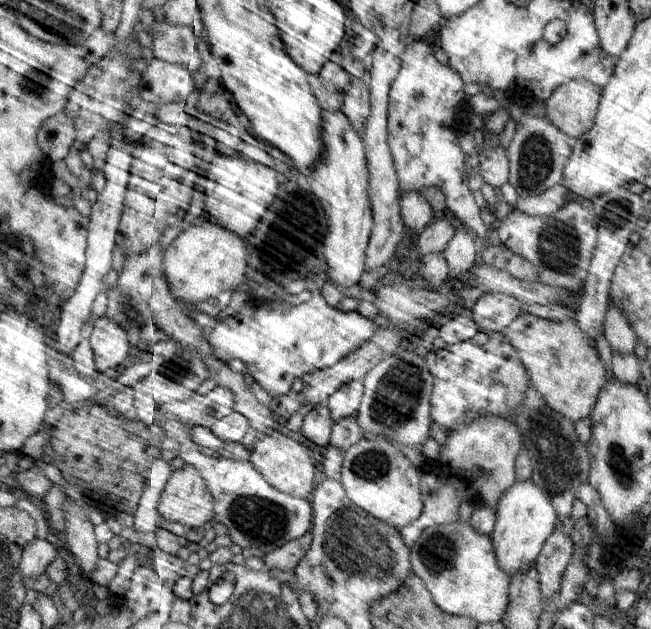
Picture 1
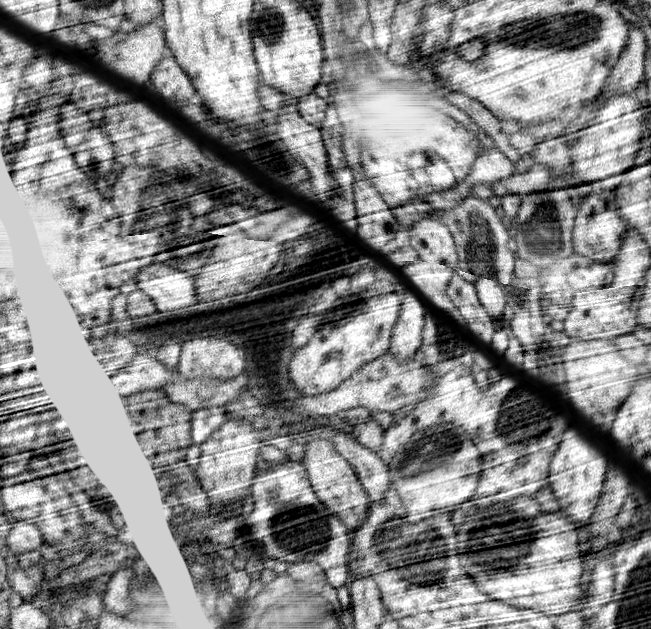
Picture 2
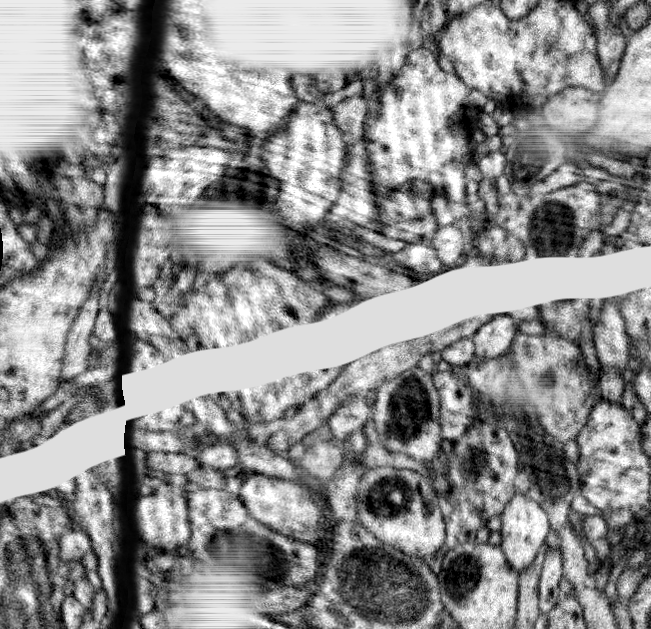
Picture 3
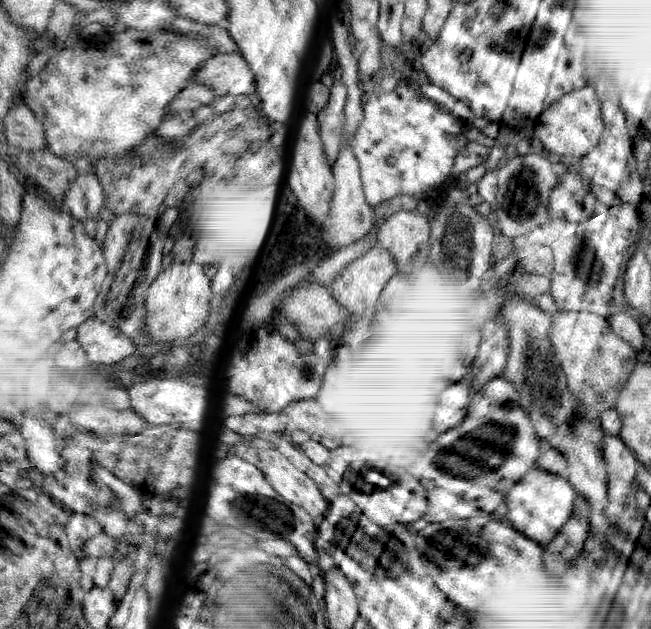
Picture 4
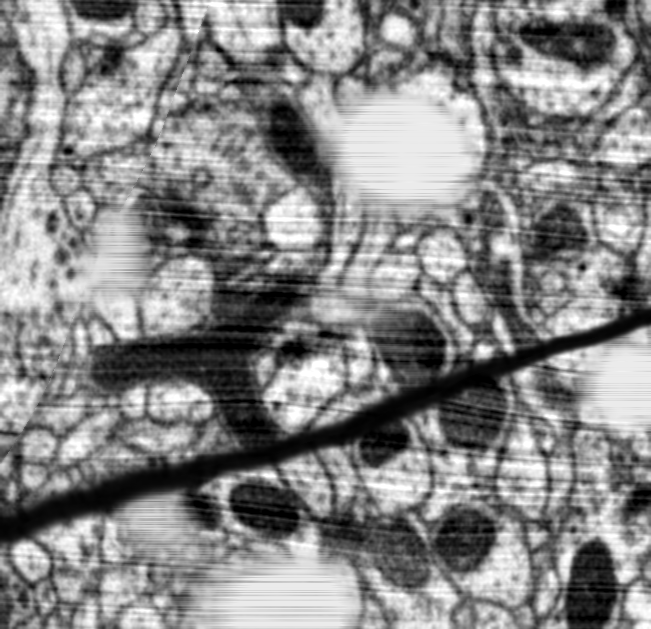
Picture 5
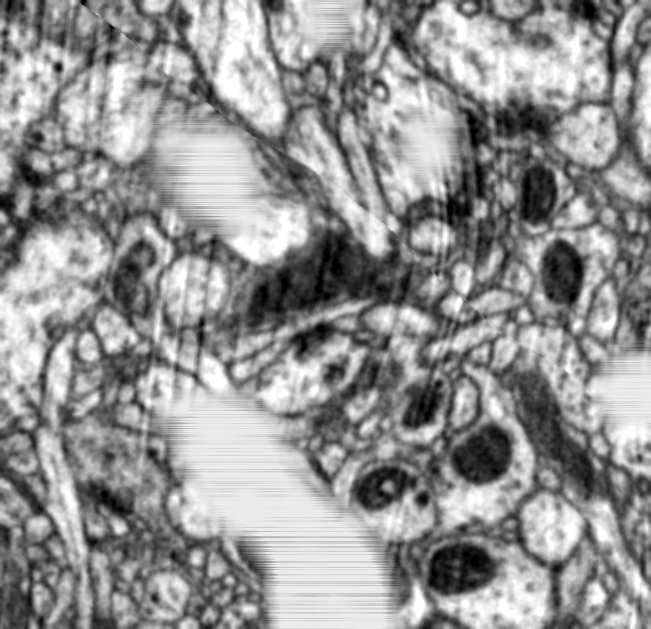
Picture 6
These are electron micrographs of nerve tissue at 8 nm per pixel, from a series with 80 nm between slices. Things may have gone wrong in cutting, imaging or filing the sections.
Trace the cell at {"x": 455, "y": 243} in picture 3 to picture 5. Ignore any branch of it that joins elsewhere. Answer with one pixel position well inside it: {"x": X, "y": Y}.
{"x": 472, "y": 302}

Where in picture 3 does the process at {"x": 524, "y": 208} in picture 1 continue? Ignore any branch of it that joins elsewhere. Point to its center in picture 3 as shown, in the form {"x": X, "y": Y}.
{"x": 568, "y": 175}

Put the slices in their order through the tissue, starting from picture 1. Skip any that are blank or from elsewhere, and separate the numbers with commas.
1, 3, 6, 4, 2, 5

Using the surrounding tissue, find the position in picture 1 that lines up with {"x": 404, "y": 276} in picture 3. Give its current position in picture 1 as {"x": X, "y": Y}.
{"x": 419, "y": 294}

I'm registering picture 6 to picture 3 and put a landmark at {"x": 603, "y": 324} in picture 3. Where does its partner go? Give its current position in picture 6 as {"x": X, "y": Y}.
{"x": 594, "y": 318}

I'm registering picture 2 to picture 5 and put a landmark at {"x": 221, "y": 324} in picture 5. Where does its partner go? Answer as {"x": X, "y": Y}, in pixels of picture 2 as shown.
{"x": 275, "y": 290}

